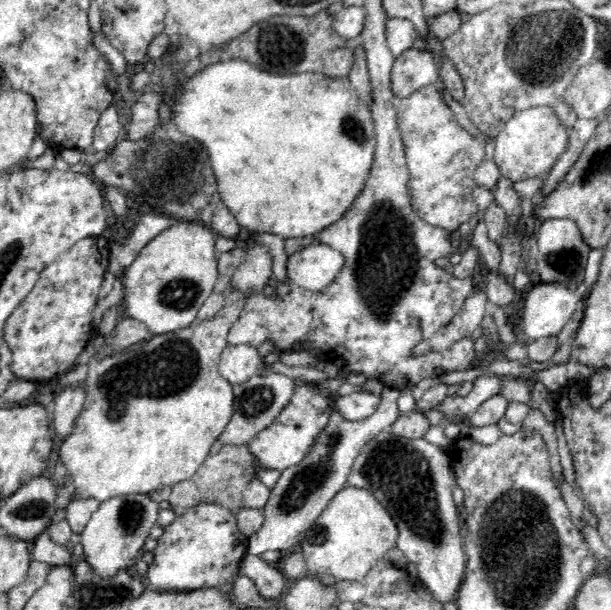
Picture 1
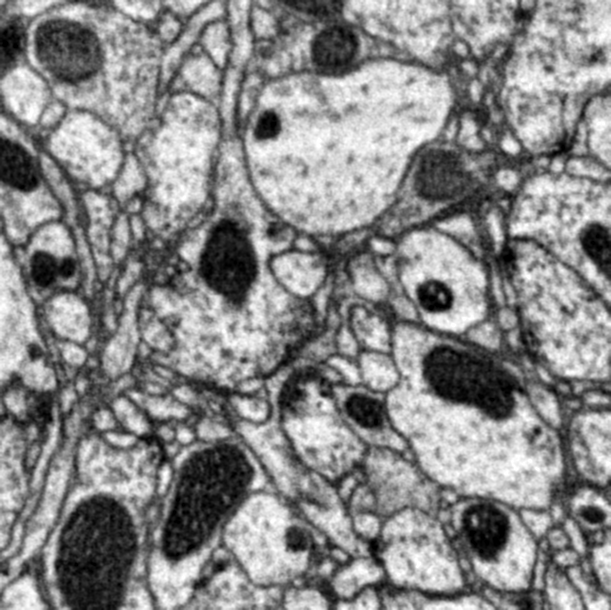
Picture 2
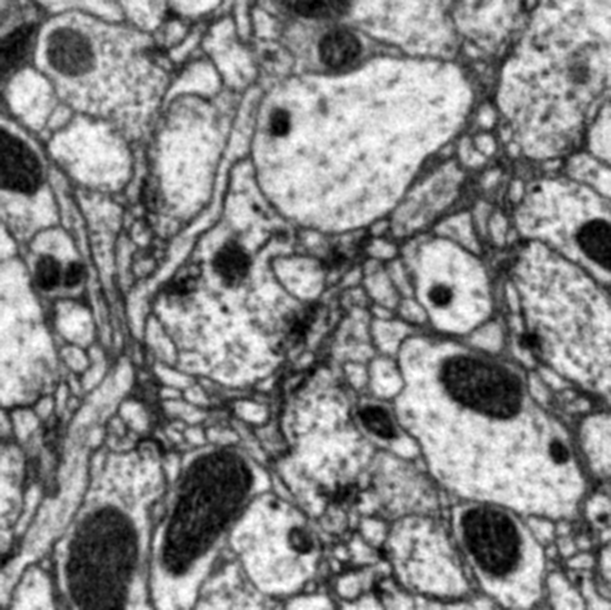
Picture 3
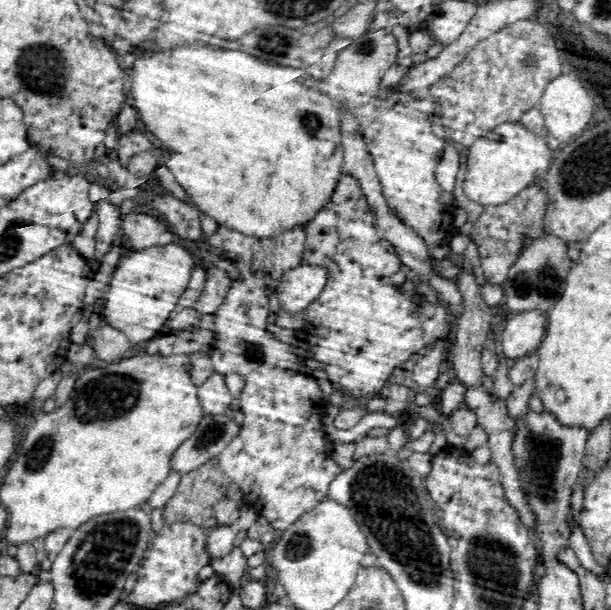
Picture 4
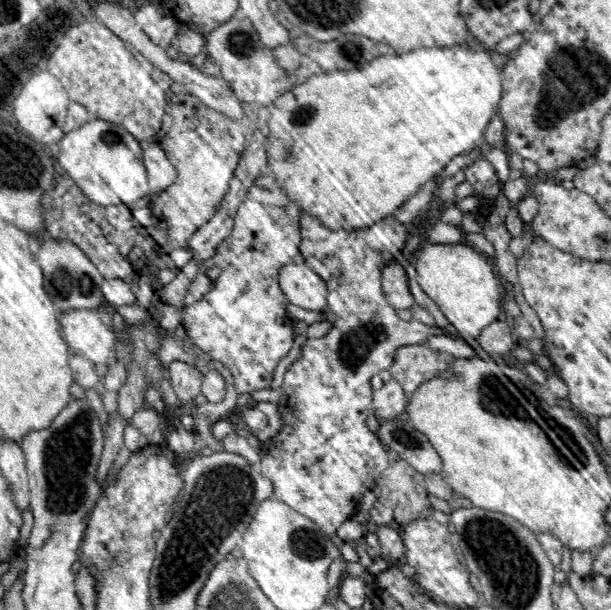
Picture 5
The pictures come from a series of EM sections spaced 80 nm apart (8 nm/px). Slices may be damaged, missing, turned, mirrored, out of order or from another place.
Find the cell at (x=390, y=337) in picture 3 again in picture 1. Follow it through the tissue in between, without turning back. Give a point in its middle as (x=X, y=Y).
(x=389, y=298)

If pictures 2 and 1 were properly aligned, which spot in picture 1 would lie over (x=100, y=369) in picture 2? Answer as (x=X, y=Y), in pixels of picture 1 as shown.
(x=510, y=369)

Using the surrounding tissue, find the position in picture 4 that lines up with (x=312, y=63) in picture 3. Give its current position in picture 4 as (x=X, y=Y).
(x=307, y=58)

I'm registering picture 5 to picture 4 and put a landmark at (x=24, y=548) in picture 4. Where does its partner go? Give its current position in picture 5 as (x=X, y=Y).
(x=577, y=543)

